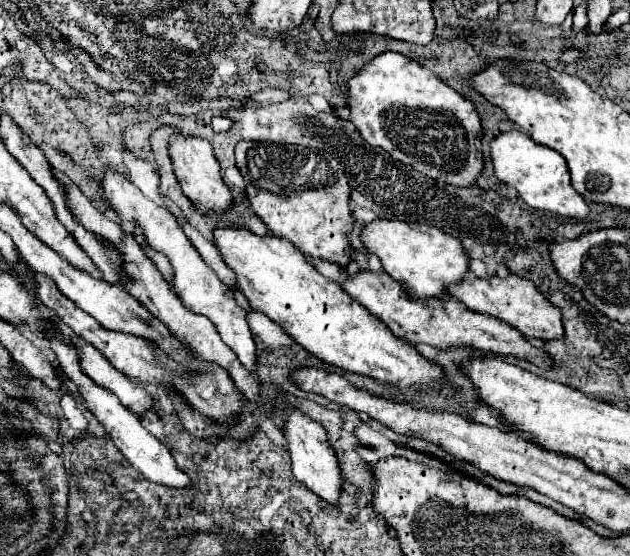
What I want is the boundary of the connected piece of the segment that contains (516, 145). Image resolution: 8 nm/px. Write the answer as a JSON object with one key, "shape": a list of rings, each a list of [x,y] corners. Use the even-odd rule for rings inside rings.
{"shape":[[[512,129],[508,133],[496,135],[494,141],[490,141],[490,157],[498,181],[514,187],[520,199],[528,207],[552,211],[562,217],[576,217],[576,219],[584,219],[590,213],[588,205],[574,191],[570,183],[570,173],[568,173],[568,165],[564,163],[564,157],[554,153],[552,149],[538,147],[538,143],[530,141],[526,133]]]}

